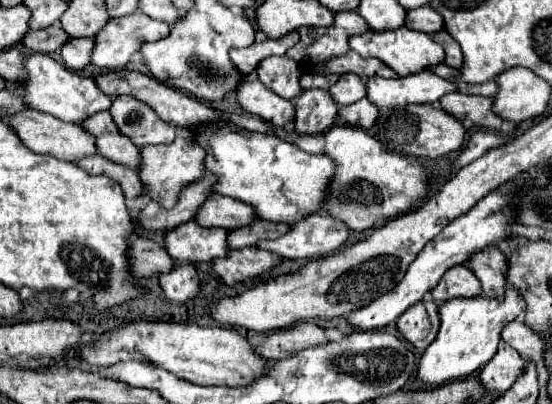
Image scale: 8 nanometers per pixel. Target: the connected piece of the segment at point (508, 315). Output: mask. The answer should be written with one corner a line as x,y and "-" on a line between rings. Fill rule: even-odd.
514,287
506,289
504,301
496,301
488,297
450,299
450,303
438,307
440,331
434,343
430,343
430,347
426,347
426,351
422,353
416,377
430,387
440,387
452,379
466,379
468,375
484,367
488,359
494,357
502,327
514,321
522,311
524,311
524,303
520,301
520,293

